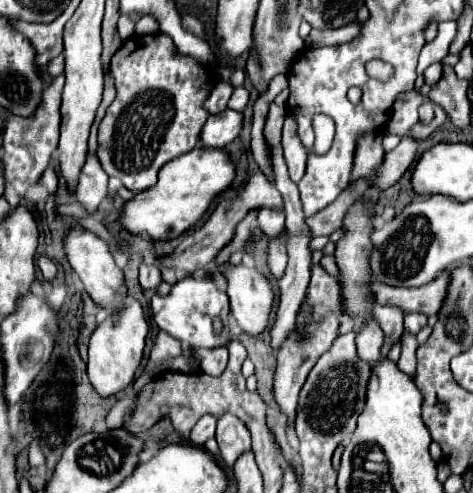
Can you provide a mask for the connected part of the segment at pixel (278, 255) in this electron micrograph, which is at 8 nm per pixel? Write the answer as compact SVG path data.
M279 235L269 245L269 269L271 273L281 279L287 265L287 253L285 253L285 235Z

